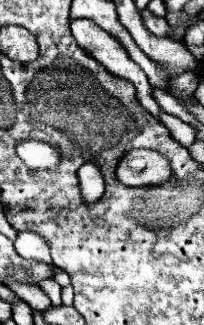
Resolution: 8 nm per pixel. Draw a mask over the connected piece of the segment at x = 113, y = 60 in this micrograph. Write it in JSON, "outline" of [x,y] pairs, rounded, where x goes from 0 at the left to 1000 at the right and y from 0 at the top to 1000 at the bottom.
{"outline":[[[431,55],[353,62],[353,105],[382,123],[402,154],[431,154],[451,178],[500,191],[529,222],[637,246],[676,277],[686,320],[775,363],[775,320],[745,295],[745,265],[725,252],[725,234],[706,215],[627,172],[608,142],[539,111],[520,92],[500,92],[480,74],[461,74]]]}

